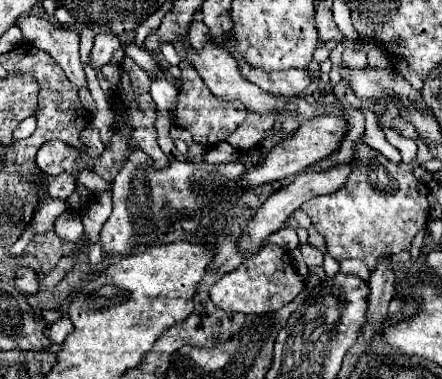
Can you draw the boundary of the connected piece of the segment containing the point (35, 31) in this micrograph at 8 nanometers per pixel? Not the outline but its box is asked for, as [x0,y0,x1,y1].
[16,16,86,86]

